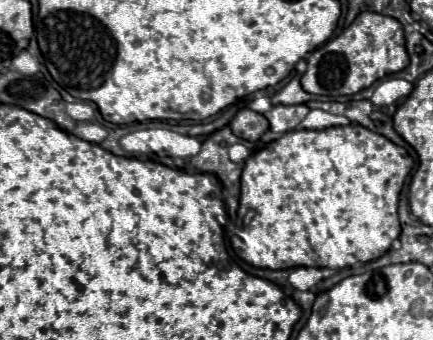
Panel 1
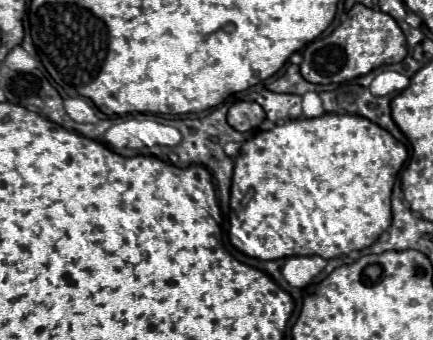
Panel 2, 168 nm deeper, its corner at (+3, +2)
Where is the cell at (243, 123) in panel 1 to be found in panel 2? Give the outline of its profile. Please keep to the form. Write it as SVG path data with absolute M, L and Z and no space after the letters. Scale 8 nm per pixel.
M234 102L228 110L228 124L238 132L256 130L266 120L266 114L256 102Z

